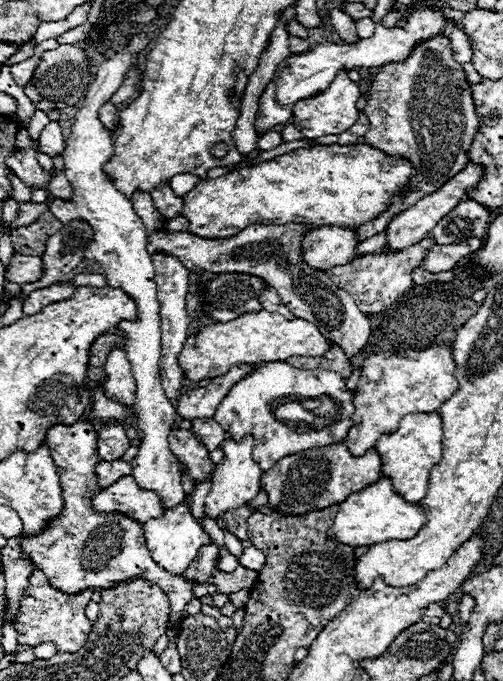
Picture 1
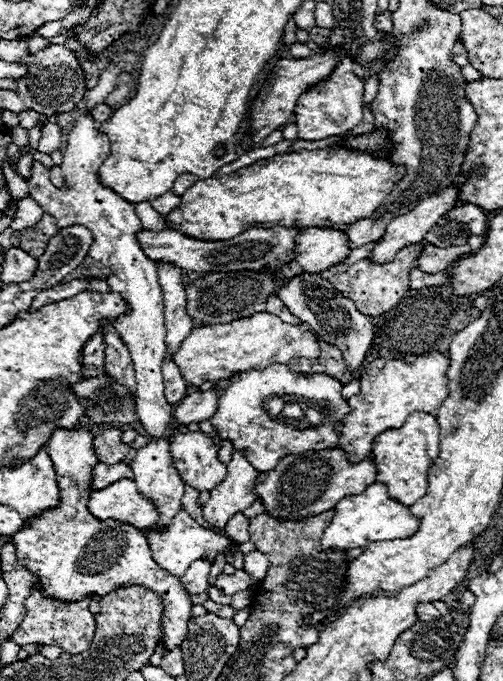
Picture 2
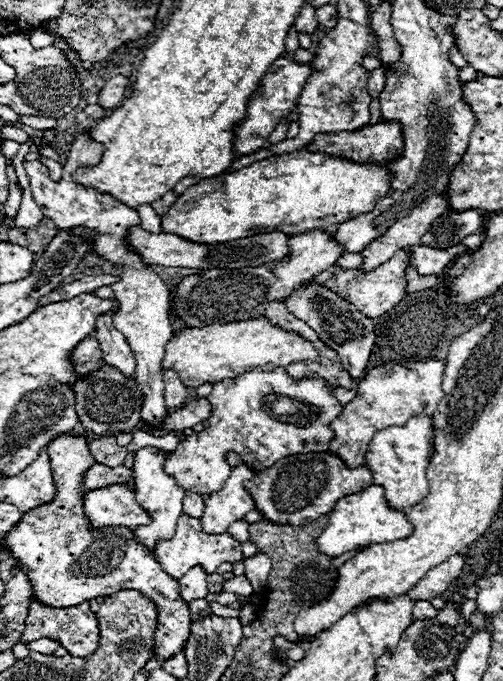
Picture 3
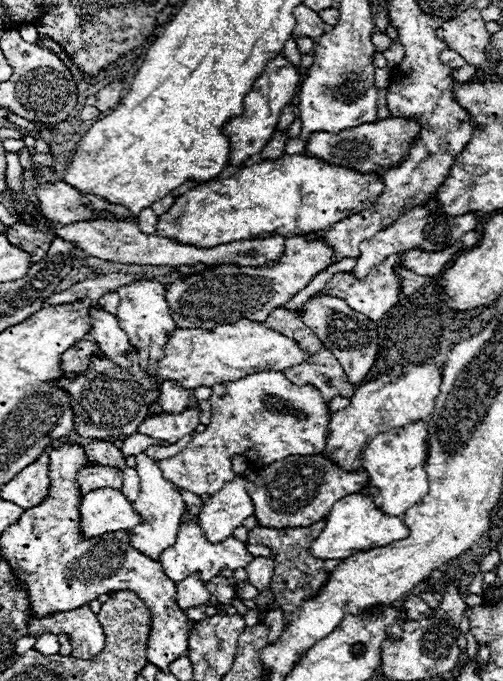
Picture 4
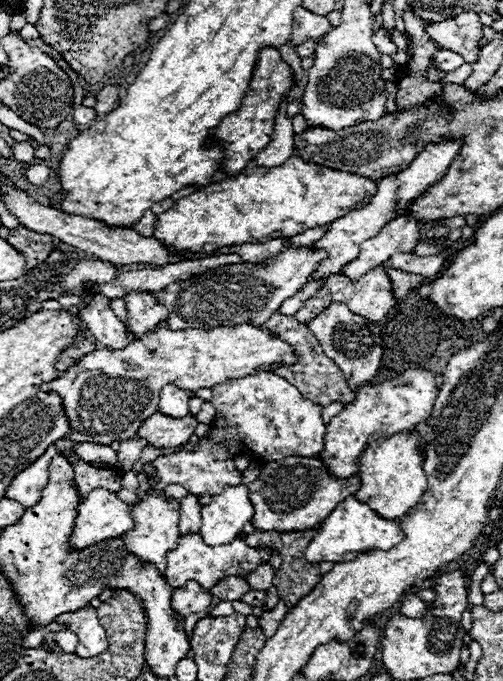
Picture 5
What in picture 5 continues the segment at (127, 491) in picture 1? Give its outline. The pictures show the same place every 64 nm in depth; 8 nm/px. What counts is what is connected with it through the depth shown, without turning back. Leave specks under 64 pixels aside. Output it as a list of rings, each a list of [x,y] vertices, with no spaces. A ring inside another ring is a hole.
[[[96,488],[78,506],[76,526],[72,532],[72,548],[86,548],[88,544],[122,536],[134,528],[130,504],[118,498],[116,492]]]

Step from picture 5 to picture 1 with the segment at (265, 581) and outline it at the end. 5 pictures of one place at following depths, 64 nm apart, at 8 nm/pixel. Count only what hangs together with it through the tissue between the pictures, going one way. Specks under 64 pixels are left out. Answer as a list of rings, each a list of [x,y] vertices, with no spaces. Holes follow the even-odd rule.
[[[250,546],[250,548],[246,548],[246,550],[242,552],[240,564],[242,564],[244,568],[250,568],[250,570],[260,572],[260,568],[262,568],[262,564],[264,564],[264,554],[260,554],[254,546]]]

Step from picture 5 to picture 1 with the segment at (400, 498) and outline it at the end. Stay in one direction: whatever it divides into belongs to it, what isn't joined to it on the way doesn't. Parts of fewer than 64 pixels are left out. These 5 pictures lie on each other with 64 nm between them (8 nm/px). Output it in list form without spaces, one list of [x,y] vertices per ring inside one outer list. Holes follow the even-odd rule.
[[[408,414],[400,420],[394,434],[384,434],[376,442],[376,452],[382,458],[382,474],[388,476],[398,494],[408,502],[420,502],[428,490],[430,470],[442,458],[442,418],[434,414]]]

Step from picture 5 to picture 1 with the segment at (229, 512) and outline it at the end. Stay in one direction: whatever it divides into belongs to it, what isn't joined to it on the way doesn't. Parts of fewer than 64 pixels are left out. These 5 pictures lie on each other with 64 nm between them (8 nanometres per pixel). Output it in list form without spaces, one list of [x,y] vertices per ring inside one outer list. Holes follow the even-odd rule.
[[[244,436],[242,440],[226,438],[226,440],[222,440],[220,448],[224,452],[224,460],[220,464],[216,464],[216,470],[214,470],[214,476],[212,476],[212,488],[210,488],[208,496],[206,496],[204,512],[206,512],[208,518],[216,518],[218,514],[224,514],[226,510],[240,508],[242,504],[250,502],[260,490],[262,470],[252,458],[254,436]]]

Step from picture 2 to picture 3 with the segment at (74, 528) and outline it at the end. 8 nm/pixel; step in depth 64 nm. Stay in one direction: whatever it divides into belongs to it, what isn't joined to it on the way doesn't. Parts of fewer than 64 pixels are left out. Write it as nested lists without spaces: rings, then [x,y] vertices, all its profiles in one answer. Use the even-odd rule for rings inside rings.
[[[60,434],[52,444],[46,448],[52,464],[52,478],[56,486],[56,496],[50,504],[44,504],[28,514],[22,516],[18,528],[12,528],[10,534],[4,536],[4,546],[14,554],[16,562],[24,572],[28,574],[32,588],[34,588],[34,598],[40,600],[42,604],[54,606],[54,608],[70,608],[72,604],[82,604],[98,596],[108,596],[116,592],[118,588],[134,588],[140,590],[144,596],[152,598],[152,602],[158,606],[158,630],[154,638],[154,656],[162,662],[176,652],[184,650],[184,644],[190,634],[190,608],[180,600],[180,584],[178,580],[172,580],[160,564],[156,564],[152,552],[144,548],[142,542],[136,540],[134,532],[130,528],[122,526],[104,526],[94,530],[90,526],[90,520],[84,514],[84,472],[96,464],[96,460],[90,456],[88,442],[82,436],[72,436],[72,434]]]

